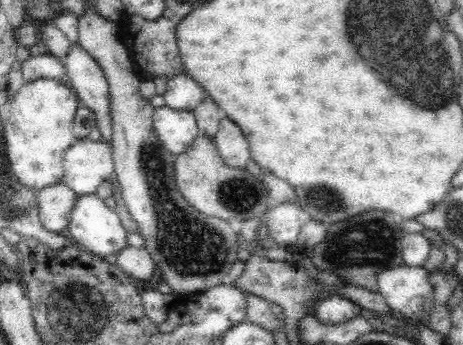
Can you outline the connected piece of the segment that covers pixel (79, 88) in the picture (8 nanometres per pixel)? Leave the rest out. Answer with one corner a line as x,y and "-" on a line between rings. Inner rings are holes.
79,44
70,46
62,64
69,75
69,85
76,92
80,105
92,110
96,116
96,128
101,132
100,140
111,143
112,120
109,114
109,87
106,76
98,62

